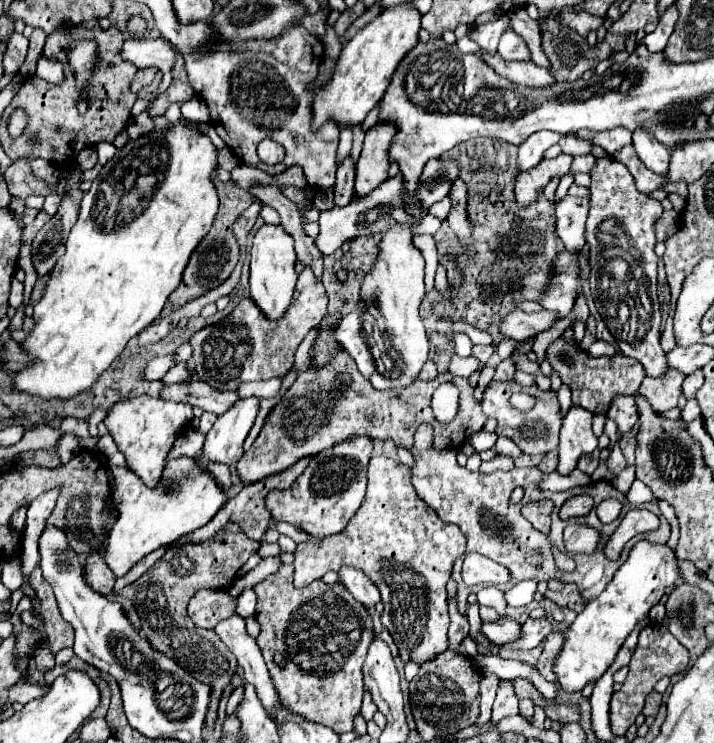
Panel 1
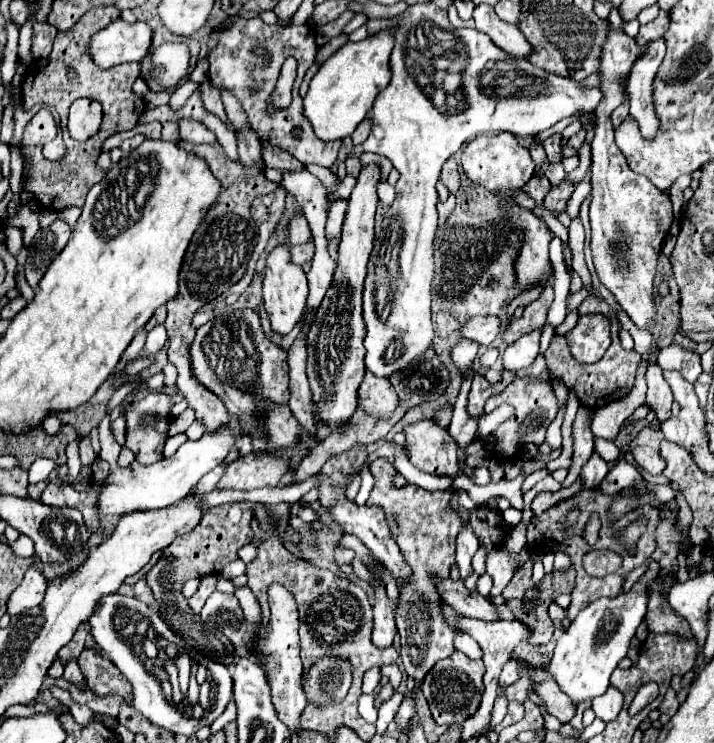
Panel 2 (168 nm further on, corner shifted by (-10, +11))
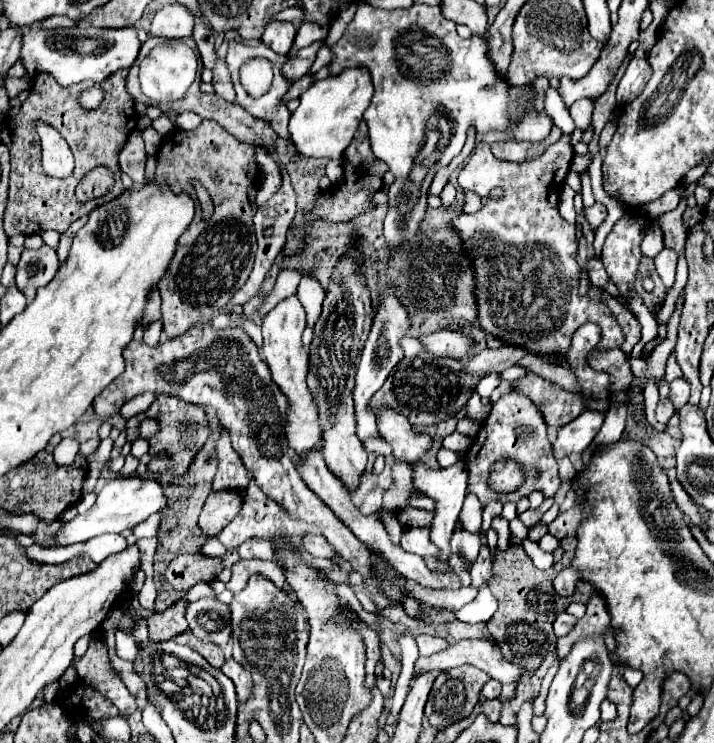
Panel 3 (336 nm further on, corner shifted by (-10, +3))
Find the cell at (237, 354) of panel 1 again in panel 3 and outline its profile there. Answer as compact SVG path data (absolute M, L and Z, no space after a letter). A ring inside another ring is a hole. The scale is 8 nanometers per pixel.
M212 320L188 328L184 336L176 340L166 340L156 346L132 340L124 348L126 370L96 396L92 408L98 416L108 418L120 410L120 406L144 392L154 394L172 394L192 404L214 406L222 420L222 426L228 428L232 438L232 448L240 454L246 468L252 470L258 486L272 496L292 518L300 518L312 524L322 532L328 544L342 554L344 560L352 564L356 572L366 576L366 588L372 594L380 594L376 580L370 574L370 552L352 536L352 532L334 516L334 512L304 484L294 462L292 452L284 440L286 424L286 398L280 394L276 384L270 378L266 362L260 358L258 348L242 328L216 330Z

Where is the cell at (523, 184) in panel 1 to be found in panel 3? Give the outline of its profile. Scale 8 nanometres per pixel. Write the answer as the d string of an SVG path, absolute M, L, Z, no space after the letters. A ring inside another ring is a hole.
M582 98L570 106L570 116L580 130L588 128L588 124L592 122L592 112L594 112L594 100L592 98Z

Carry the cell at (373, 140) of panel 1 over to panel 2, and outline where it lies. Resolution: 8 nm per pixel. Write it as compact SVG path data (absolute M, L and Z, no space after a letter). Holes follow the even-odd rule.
M366 164L360 170L358 182L348 198L348 212L342 228L342 240L340 240L340 256L338 256L338 268L334 272L334 282L328 288L316 318L312 322L312 330L308 332L308 380L312 390L312 400L318 406L318 414L322 420L328 422L328 426L334 430L350 420L350 416L356 410L356 390L362 382L362 376L366 372L364 368L364 346L362 340L366 336L364 320L362 320L362 288L366 278L366 264L368 256L372 252L374 244L374 214L378 206L378 184L380 184L380 166L378 164Z

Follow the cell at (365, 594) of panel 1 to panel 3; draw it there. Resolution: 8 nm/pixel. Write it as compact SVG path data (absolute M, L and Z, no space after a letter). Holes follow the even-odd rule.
M304 534L302 544L304 544L304 550L310 552L312 556L332 558L332 552L334 552L334 550L328 546L328 542L324 540L322 534Z

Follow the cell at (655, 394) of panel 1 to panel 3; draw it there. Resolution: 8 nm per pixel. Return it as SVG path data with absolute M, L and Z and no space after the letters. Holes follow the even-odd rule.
M660 400L658 406L656 406L656 420L660 424L668 424L668 420L672 418L674 410L672 410L672 404L668 400Z

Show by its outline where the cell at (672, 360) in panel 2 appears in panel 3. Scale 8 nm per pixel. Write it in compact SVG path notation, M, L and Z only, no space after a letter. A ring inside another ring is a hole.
M684 378L670 382L668 400L674 404L674 412L678 412L684 404L688 404L688 396L690 396L690 384Z

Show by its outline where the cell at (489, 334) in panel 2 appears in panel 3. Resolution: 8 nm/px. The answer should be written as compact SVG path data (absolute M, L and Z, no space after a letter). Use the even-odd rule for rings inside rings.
M438 330L428 336L420 336L420 342L434 356L448 356L456 360L466 358L466 354L474 348L468 336L464 336L462 332L448 332L448 330Z

